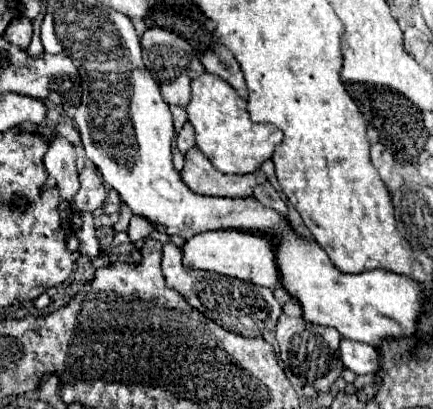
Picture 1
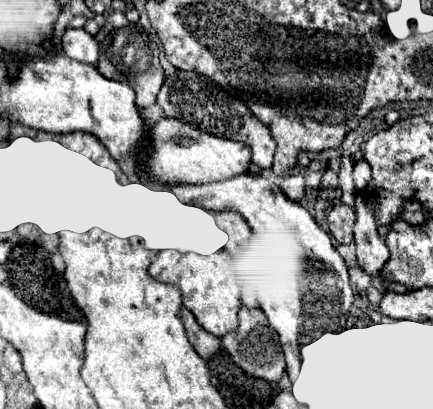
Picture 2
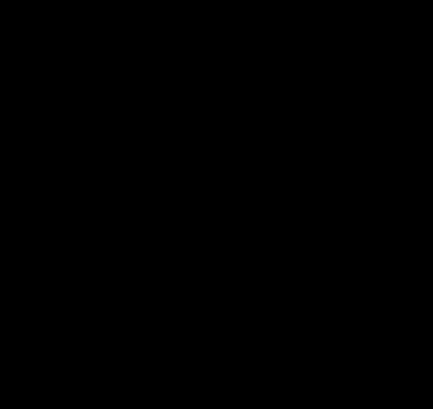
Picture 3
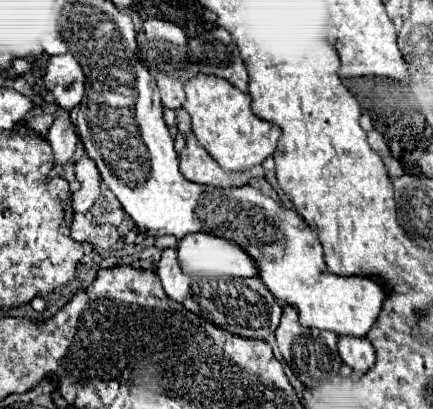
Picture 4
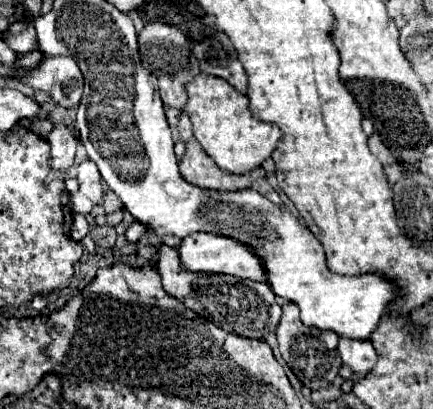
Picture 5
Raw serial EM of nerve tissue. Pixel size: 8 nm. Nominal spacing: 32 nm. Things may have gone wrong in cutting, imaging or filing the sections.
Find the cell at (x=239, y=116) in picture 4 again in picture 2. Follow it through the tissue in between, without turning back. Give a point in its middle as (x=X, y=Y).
(x=205, y=273)

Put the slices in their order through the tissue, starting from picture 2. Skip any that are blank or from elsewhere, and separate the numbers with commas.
2, 1, 5, 4

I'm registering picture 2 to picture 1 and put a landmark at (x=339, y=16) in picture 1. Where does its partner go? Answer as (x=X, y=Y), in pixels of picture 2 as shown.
(x=86, y=388)

